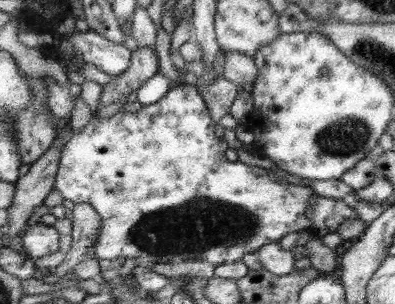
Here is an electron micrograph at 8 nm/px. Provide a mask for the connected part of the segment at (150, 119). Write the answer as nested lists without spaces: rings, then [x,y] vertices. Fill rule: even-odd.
[[[181,84],[170,90],[168,93],[150,105],[142,105],[136,113],[136,123],[134,123],[134,113],[123,112],[122,110],[113,117],[96,120],[95,116],[90,123],[80,132],[72,131],[70,139],[63,143],[61,149],[61,158],[58,160],[58,171],[55,177],[54,189],[59,192],[63,199],[70,199],[74,204],[88,203],[98,212],[101,217],[102,225],[94,238],[94,255],[99,260],[114,260],[118,258],[136,258],[139,261],[147,263],[187,263],[192,261],[206,261],[215,267],[224,264],[242,260],[246,254],[255,254],[258,248],[264,245],[277,243],[284,236],[294,233],[294,231],[309,230],[311,223],[307,218],[309,211],[309,201],[316,193],[310,186],[296,184],[280,183],[272,180],[272,177],[266,172],[267,169],[252,166],[240,159],[230,161],[224,155],[228,148],[228,143],[224,138],[216,137],[214,130],[214,120],[206,107],[203,97],[199,94],[197,86],[191,84]]]

